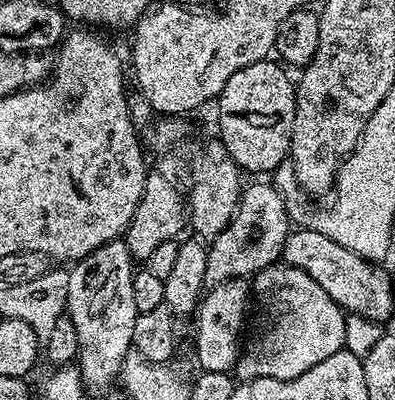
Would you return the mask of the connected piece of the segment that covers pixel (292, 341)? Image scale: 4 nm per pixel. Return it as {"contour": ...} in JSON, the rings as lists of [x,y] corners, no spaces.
{"contour":[[[276,263],[265,267],[260,273],[254,274],[253,293],[260,297],[271,308],[271,326],[260,337],[255,337],[251,342],[242,346],[239,358],[235,361],[234,376],[240,382],[272,377],[288,381],[297,379],[297,375],[305,375],[309,367],[317,367],[321,359],[329,359],[338,349],[345,346],[345,311],[337,302],[327,294],[325,287],[317,283],[305,271],[286,263]]]}

